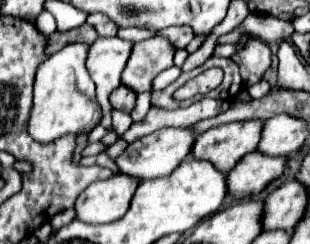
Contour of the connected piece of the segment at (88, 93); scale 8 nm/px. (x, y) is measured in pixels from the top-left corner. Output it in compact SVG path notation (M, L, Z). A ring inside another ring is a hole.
M70 43L38 67L34 81L34 105L28 117L28 135L32 135L34 141L54 143L68 133L76 137L88 135L100 123L102 111L96 101L96 85L84 67L88 47L90 45L84 43Z

